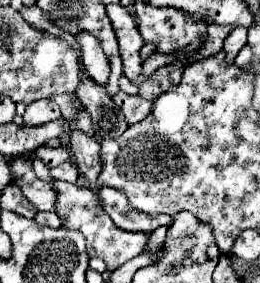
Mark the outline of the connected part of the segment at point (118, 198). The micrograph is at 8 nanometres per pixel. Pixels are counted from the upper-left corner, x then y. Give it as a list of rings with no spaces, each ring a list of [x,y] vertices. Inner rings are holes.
[[[101,185],[99,197],[101,197],[103,209],[111,215],[113,223],[119,229],[151,233],[151,231],[155,231],[161,225],[171,225],[171,217],[169,215],[153,217],[153,215],[147,215],[147,213],[139,213],[137,209],[131,207],[131,203],[127,201],[125,193],[121,193],[117,189],[109,189],[109,187]]]

